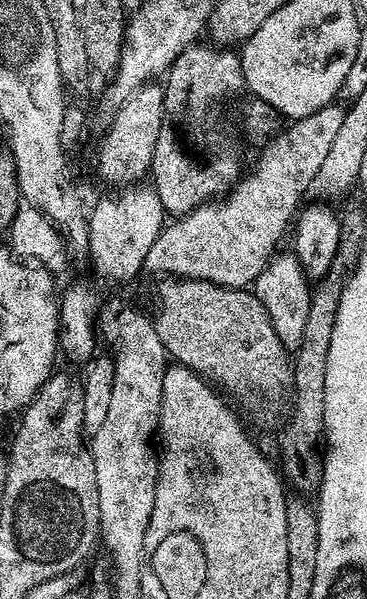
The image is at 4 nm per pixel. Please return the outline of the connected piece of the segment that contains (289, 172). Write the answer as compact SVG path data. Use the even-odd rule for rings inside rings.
M331 105L322 107L316 113L303 119L293 120L287 131L279 130L269 140L271 143L263 149L262 156L259 157L258 164L254 167L254 172L251 175L243 174L230 188L225 198L221 201L205 203L192 213L175 218L163 226L152 249L148 249L145 270L147 272L163 271L160 273L166 277L205 280L221 287L238 290L251 286L259 273L274 258L276 254L274 246L281 241L285 231L287 234L292 220L300 210L300 204L303 202L301 201L302 194L307 194L310 182L314 180L316 173L320 173L320 165L324 165L324 160L328 158L328 152L332 150L332 141L336 141L338 130L343 122L343 108Z

